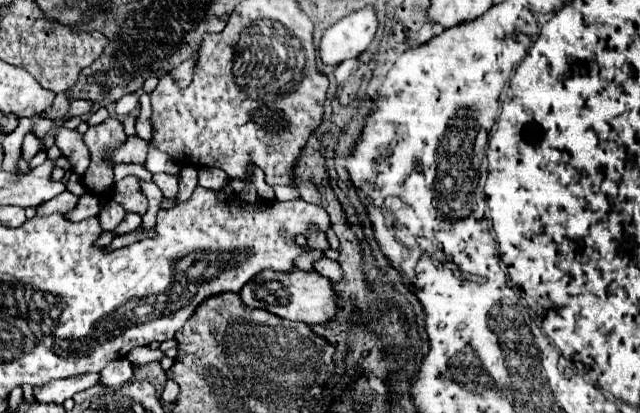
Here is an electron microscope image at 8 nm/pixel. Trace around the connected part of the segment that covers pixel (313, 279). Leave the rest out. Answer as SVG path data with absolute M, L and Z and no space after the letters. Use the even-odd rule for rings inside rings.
M295 268L291 274L287 272L273 272L273 270L263 270L255 274L239 292L241 300L251 306L251 308L261 308L267 310L279 318L285 320L295 320L303 324L325 324L329 318L337 314L337 300L331 290L331 280L323 278L315 270L299 270Z

